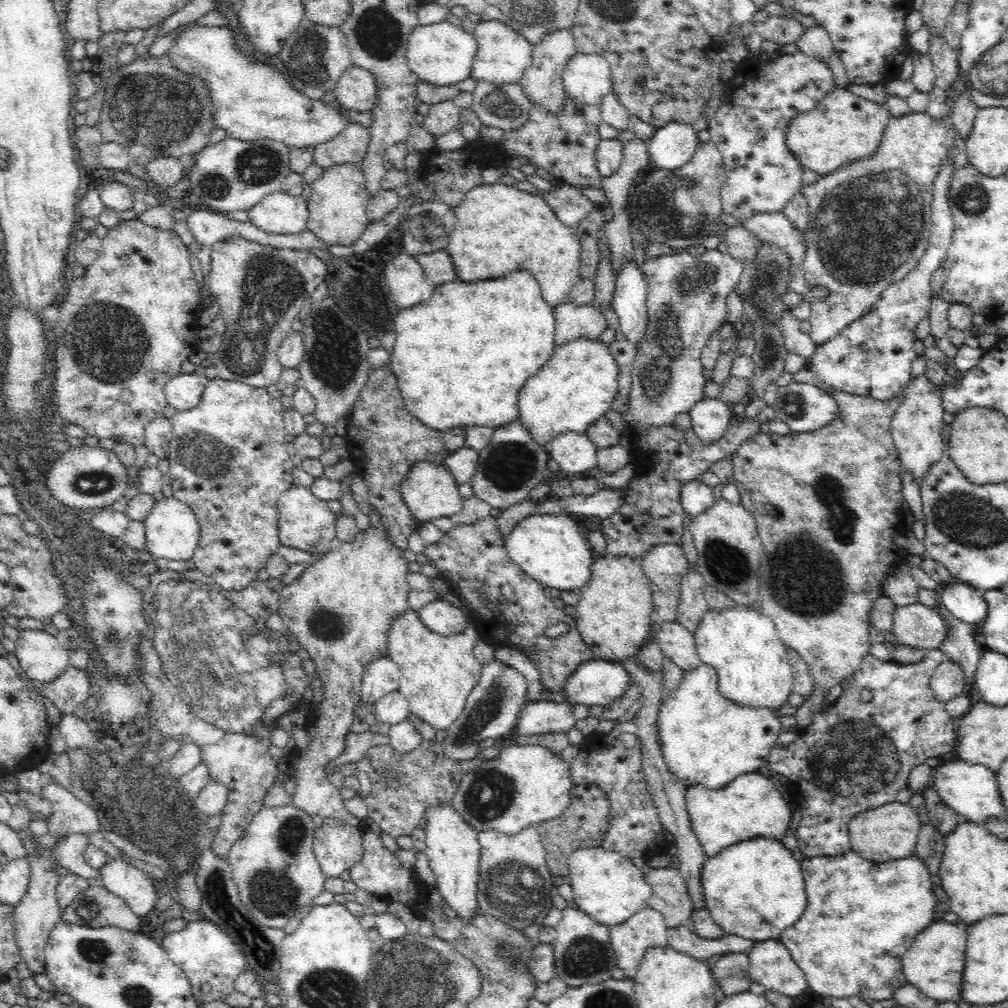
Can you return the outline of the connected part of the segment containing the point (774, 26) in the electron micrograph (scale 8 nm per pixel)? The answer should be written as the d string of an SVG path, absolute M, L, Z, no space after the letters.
M771 16L763 24L755 25L755 33L763 40L772 40L780 47L783 44L797 42L804 32L806 28L800 22L787 16Z

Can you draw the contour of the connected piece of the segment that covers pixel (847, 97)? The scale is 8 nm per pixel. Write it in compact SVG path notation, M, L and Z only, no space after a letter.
M847 88L830 91L816 107L795 116L785 134L787 147L802 167L818 174L836 172L843 165L866 160L877 148L887 127L890 111L885 106L858 97Z

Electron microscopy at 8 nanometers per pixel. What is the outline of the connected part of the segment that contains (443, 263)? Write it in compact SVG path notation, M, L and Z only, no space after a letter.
M445 249L412 255L422 267L426 278L435 286L456 281L456 271Z

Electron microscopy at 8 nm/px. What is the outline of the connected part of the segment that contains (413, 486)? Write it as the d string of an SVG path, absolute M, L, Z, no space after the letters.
M426 460L418 461L402 481L400 492L410 515L420 523L454 516L463 506L458 486L454 483L452 473L446 469L444 464L430 463Z

